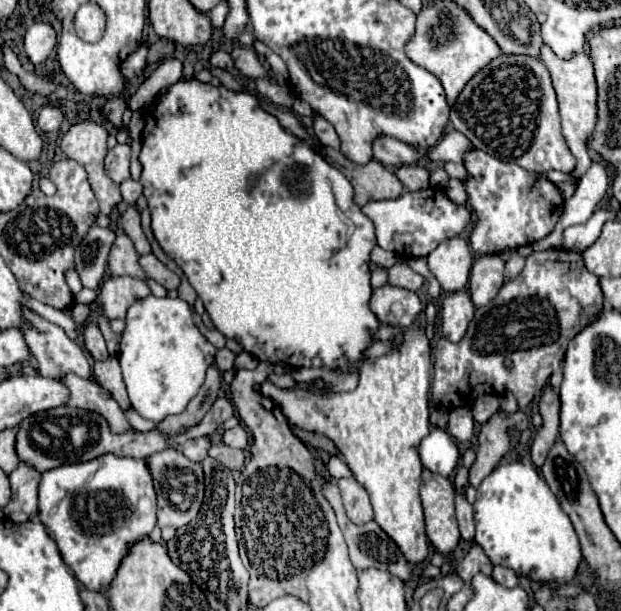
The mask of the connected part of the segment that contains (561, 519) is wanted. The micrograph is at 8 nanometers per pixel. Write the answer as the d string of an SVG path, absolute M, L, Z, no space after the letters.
M514 461L498 465L478 487L474 501L476 543L484 549L492 565L512 569L530 581L568 583L576 579L582 561L578 535L546 481L532 465Z

